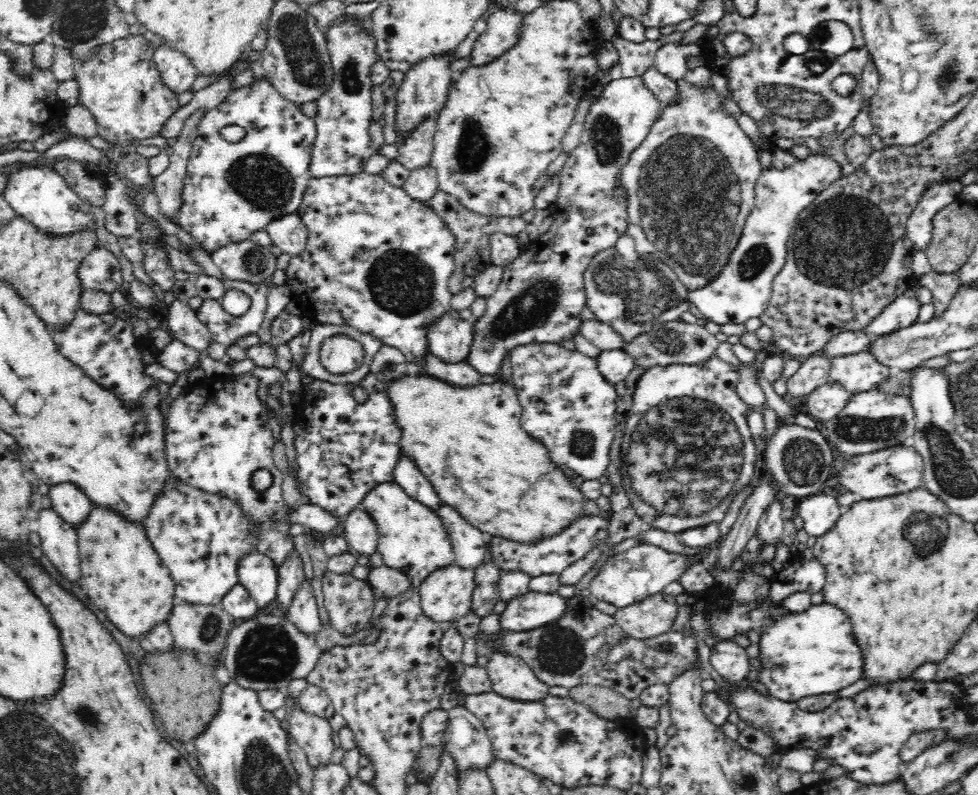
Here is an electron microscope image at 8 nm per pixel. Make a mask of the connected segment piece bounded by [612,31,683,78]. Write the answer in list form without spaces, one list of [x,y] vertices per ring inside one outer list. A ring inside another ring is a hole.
[[[671,32],[668,35],[660,35],[654,40],[646,39],[640,44],[626,39],[616,39],[614,45],[619,52],[616,64],[616,75],[622,78],[642,76],[646,70],[653,67],[653,58],[658,49],[669,43],[677,43],[683,36],[683,32]]]

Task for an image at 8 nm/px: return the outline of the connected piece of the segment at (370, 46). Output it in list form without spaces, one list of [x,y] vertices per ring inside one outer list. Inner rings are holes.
[[[345,15],[339,17],[336,26],[325,30],[325,36],[332,67],[334,67],[334,78],[327,92],[322,94],[319,100],[316,100],[318,116],[314,118],[314,122],[316,123],[317,137],[309,167],[313,178],[351,176],[362,173],[370,157],[377,154],[377,150],[371,147],[371,138],[368,135],[368,127],[372,122],[370,88],[373,86],[369,79],[369,72],[372,64],[380,60],[375,51],[374,36],[367,36],[361,32],[359,19]]]

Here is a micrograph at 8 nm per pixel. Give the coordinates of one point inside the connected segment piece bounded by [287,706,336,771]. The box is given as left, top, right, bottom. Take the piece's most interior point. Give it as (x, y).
(313, 735)

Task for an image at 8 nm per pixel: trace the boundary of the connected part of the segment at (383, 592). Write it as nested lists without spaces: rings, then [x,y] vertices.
[[[384,565],[373,568],[367,576],[367,583],[372,591],[373,602],[380,602],[380,598],[391,598],[408,590],[409,578]]]

